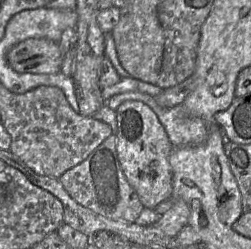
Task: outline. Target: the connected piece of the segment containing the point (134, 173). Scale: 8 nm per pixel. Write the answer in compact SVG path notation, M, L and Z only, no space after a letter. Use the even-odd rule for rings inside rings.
M127 100L119 105L115 113L117 121L117 131L115 134L117 137L116 150L122 171L143 206L154 210L158 204L170 199L172 195L172 169L169 163L169 156L173 146L157 115L145 103L139 100Z

